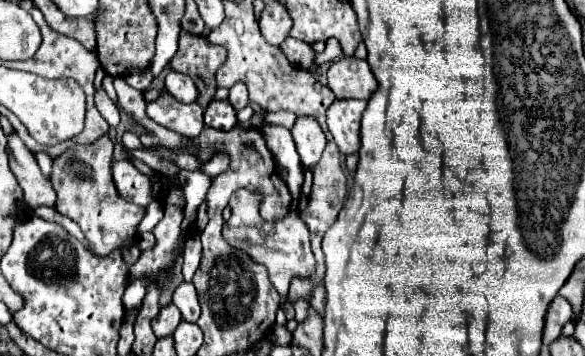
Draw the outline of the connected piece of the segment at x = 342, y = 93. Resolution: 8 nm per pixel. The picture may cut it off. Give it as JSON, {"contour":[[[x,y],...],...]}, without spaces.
{"contour":[[[343,57],[331,63],[327,71],[329,89],[337,99],[365,99],[377,91],[377,79],[365,59]]]}

